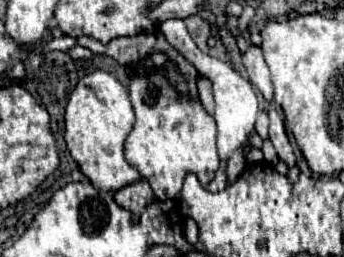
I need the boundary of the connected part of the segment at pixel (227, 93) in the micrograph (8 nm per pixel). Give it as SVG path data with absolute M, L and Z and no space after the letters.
M166 19L160 23L160 33L166 37L166 41L182 53L182 57L192 63L200 75L208 77L214 85L214 101L216 101L216 111L214 111L214 121L218 127L218 155L220 159L230 159L230 155L242 147L248 141L248 135L254 131L254 121L258 115L258 95L256 89L252 87L252 83L242 77L240 73L236 73L228 63L214 59L210 55L206 55L204 51L198 49L198 45L192 41L186 25L182 19Z

